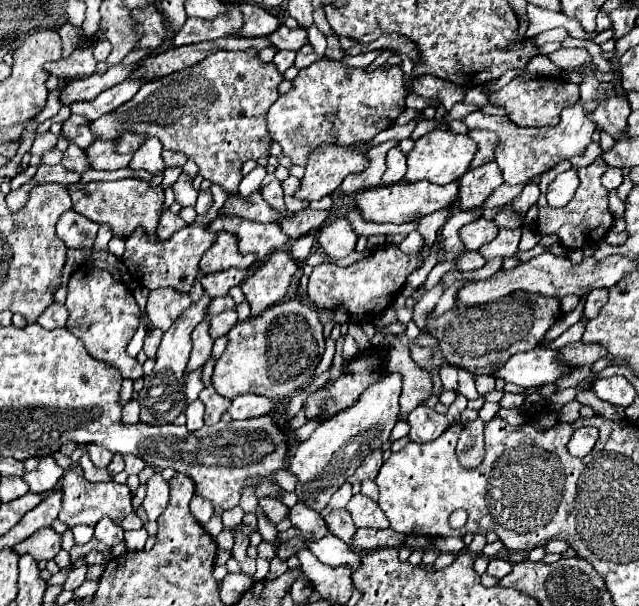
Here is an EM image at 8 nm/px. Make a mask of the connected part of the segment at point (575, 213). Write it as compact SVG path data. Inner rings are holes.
M596 158L590 166L586 168L578 168L578 178L580 178L580 186L574 194L574 198L562 206L562 208L552 208L546 200L546 192L550 182L564 170L572 168L572 164L568 160L560 162L556 168L550 168L548 172L544 172L544 176L540 176L538 186L540 186L540 200L538 200L538 220L536 220L536 232L538 234L556 234L560 238L560 244L566 250L584 250L590 246L598 246L604 236L608 234L608 230L612 228L614 216L608 210L608 190L600 184L600 176L606 170L606 162L602 158Z

